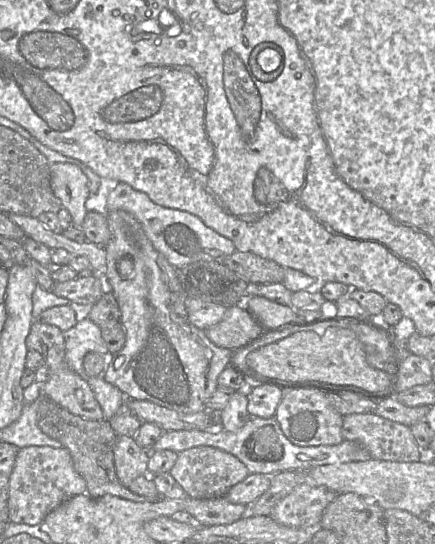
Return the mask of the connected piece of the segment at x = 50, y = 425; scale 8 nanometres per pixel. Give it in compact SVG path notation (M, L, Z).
M42 393L38 398L37 424L45 435L57 440L69 451L74 469L85 480L86 493L91 498L110 494L134 502L154 501L131 492L118 480L114 466L114 445L117 434L107 420L83 419L68 412Z

